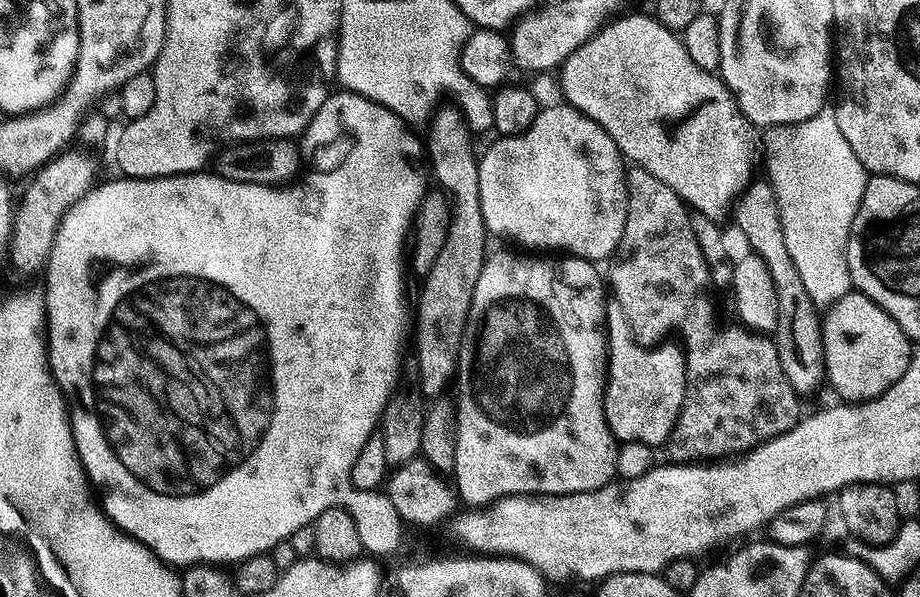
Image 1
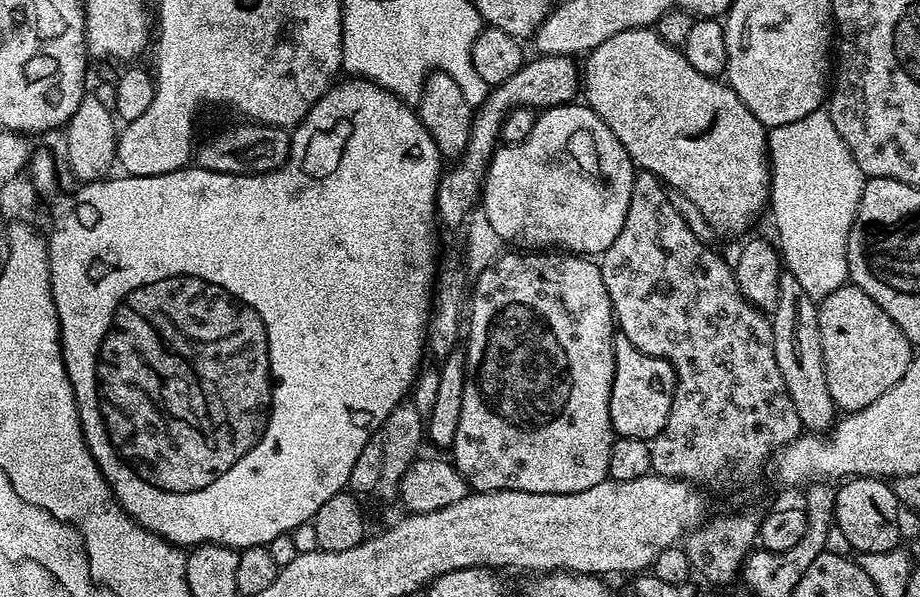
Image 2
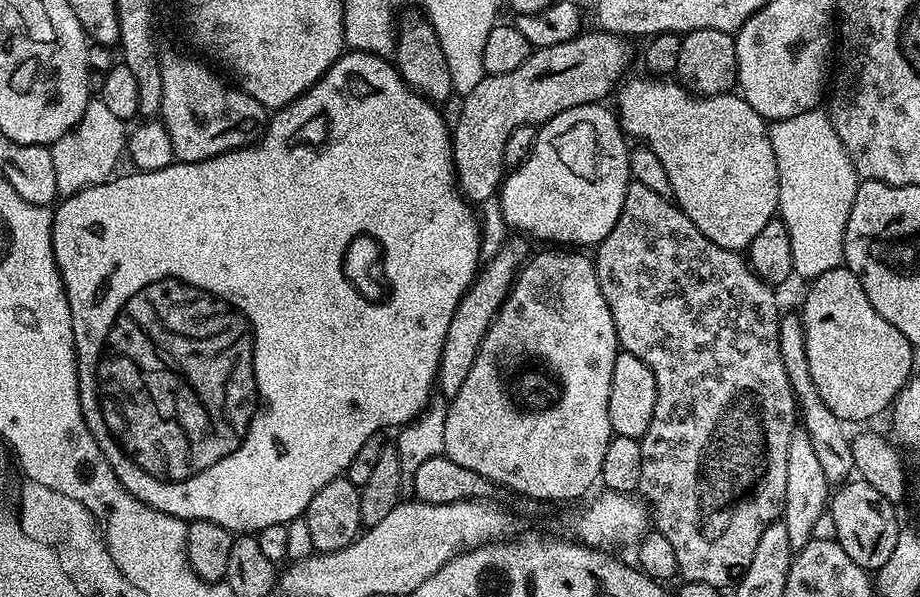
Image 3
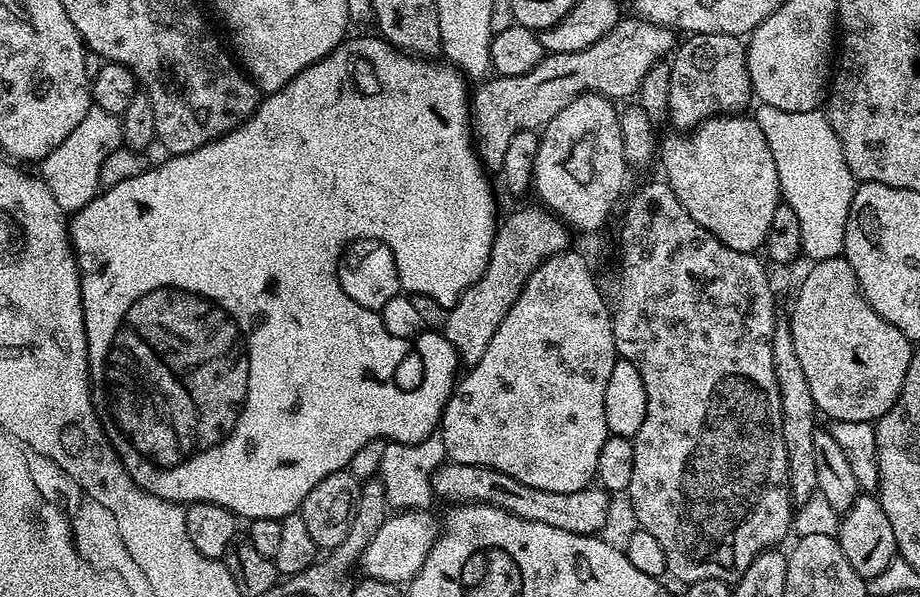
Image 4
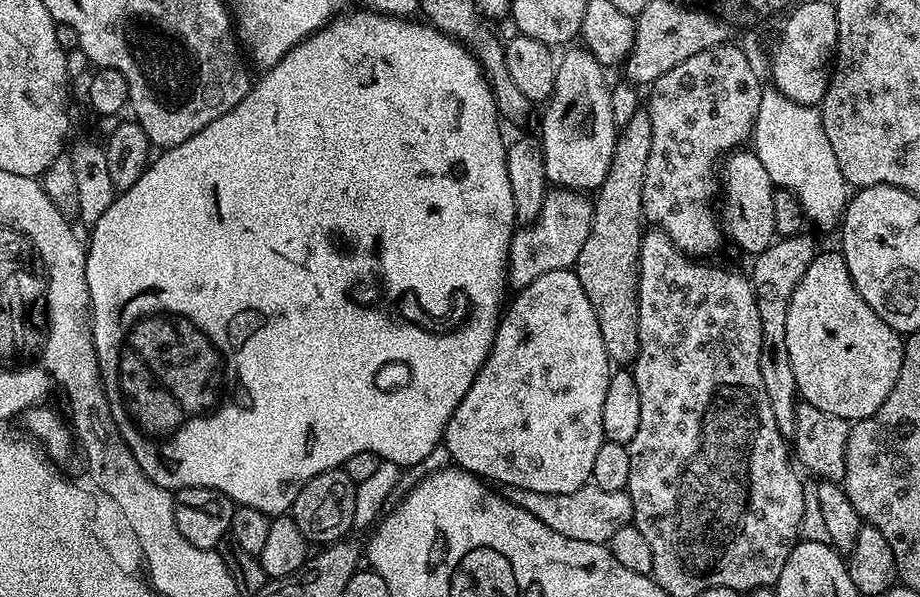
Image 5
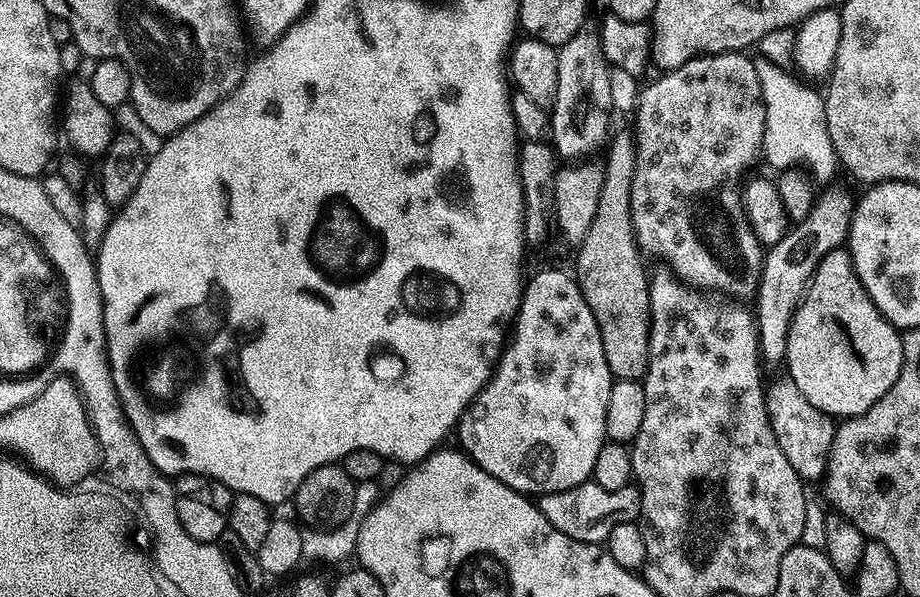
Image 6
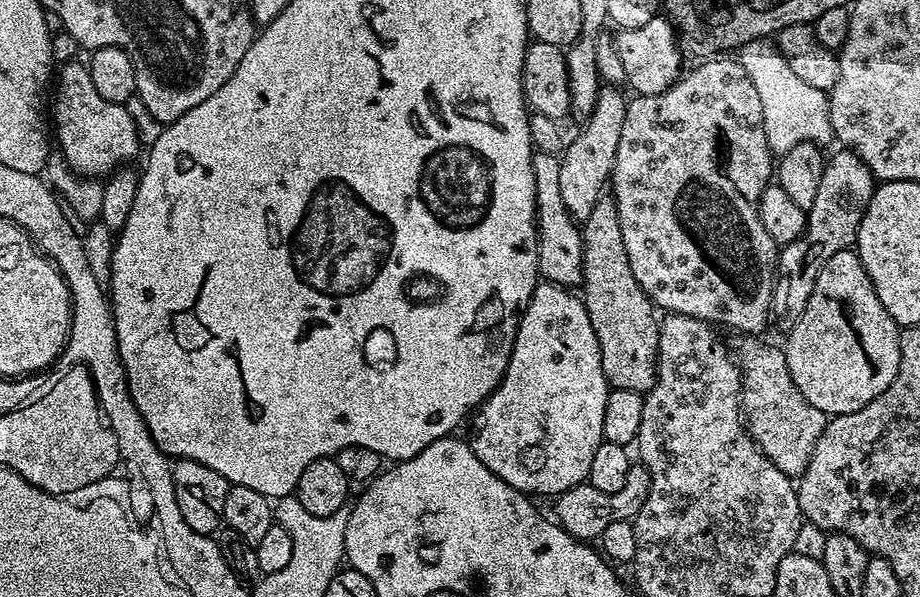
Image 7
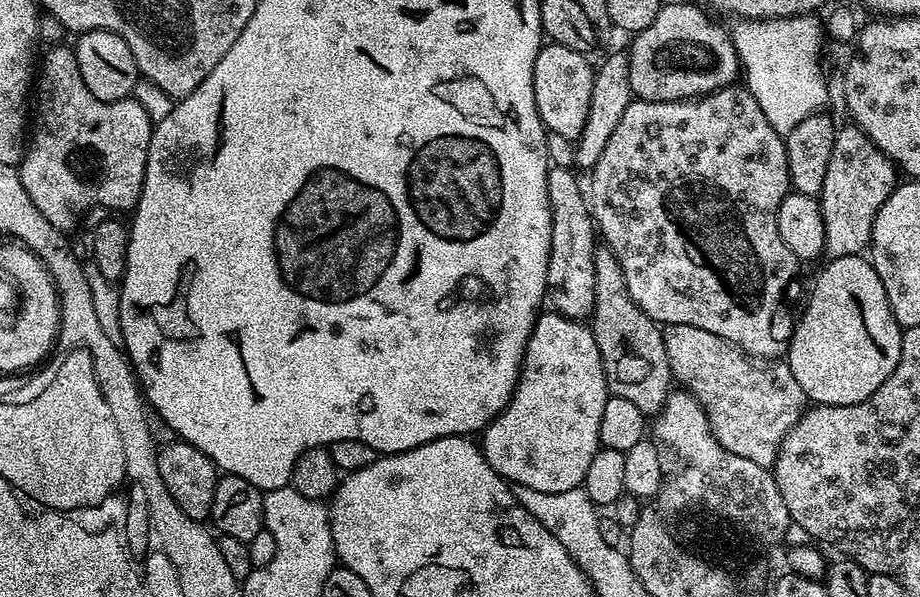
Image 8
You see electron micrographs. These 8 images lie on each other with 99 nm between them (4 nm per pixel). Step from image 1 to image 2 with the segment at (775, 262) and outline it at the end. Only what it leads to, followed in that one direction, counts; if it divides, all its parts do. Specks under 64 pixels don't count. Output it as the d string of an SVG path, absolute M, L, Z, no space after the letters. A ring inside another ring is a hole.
M781 271L778 282L778 306L770 314L772 333L774 334L774 358L778 358L778 370L782 370L782 382L786 382L786 390L790 394L790 402L794 402L794 410L798 410L801 425L809 433L824 434L835 425L838 409L834 398L830 398L830 386L826 386L826 370L822 358L822 334L820 333L820 310L817 301L802 290L802 285L794 274Z

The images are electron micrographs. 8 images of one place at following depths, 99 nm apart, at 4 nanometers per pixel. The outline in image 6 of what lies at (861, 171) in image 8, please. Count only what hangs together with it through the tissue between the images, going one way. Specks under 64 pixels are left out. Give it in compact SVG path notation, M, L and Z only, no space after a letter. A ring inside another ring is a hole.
M840 188L832 189L826 196L821 195L817 199L815 206L810 210L810 214L805 220L793 223L788 231L784 233L782 239L771 245L765 251L764 264L760 268L760 281L754 293L754 315L756 317L756 331L760 338L760 359L765 365L776 368L785 363L786 342L788 341L788 331L792 315L796 313L796 308L800 305L800 298L808 285L812 282L812 275L830 250L841 247L847 241L848 228L852 224L852 210L854 207L854 196L848 192L843 192Z

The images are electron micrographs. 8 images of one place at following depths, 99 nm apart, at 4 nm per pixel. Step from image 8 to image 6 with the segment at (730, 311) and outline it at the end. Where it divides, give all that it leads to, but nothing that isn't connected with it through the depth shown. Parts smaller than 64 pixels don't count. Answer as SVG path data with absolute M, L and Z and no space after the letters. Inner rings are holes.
M743 51L714 52L694 56L682 66L665 71L652 85L645 87L640 94L640 106L634 113L636 126L636 174L632 187L632 221L636 231L636 241L641 249L657 252L663 256L663 261L677 276L696 286L715 288L725 294L733 294L738 298L748 298L755 293L760 281L760 268L764 264L765 249L752 233L748 220L744 217L744 203L742 201L742 179L740 175L751 166L752 159L761 155L764 147L764 131L766 130L766 110L762 98L762 86L758 82L756 60L748 57Z

